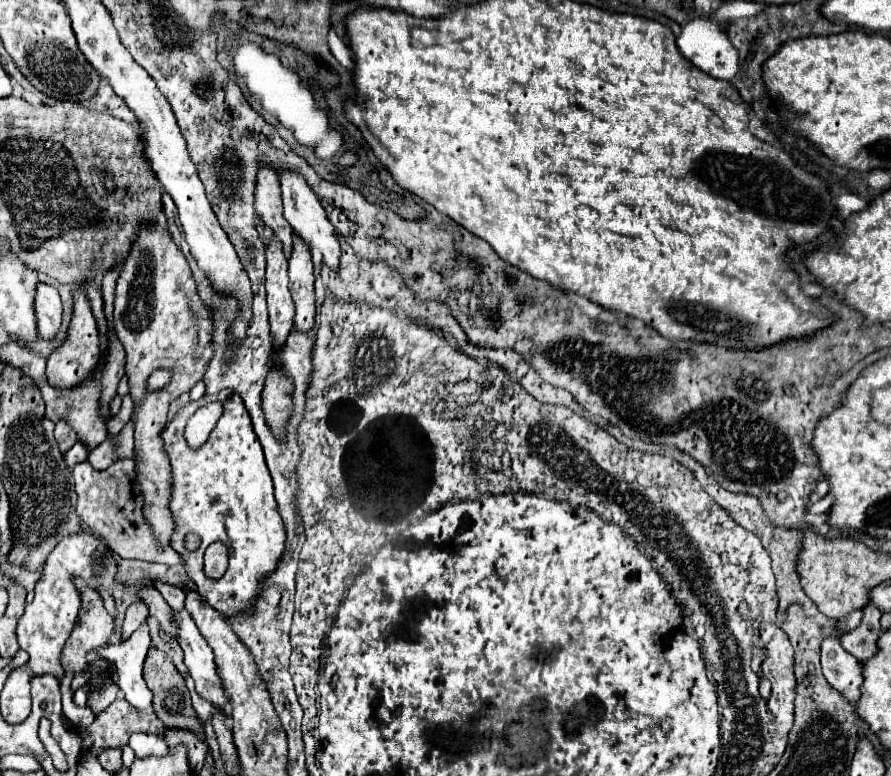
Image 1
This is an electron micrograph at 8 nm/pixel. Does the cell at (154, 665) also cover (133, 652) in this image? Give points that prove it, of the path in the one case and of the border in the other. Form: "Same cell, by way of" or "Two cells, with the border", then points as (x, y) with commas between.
Two cells, with the border (151, 646), (143, 664), (143, 678), (144, 681), (146, 681), (147, 683), (148, 689), (150, 689), (150, 691), (152, 691), (153, 693), (152, 711)

